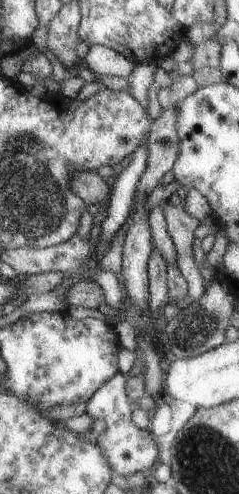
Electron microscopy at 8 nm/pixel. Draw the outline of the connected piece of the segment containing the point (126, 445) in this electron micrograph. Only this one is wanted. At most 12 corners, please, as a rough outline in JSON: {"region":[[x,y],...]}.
{"region":[[119,371],[86,403],[107,428],[96,445],[113,475],[150,469],[158,445],[132,421]]}

